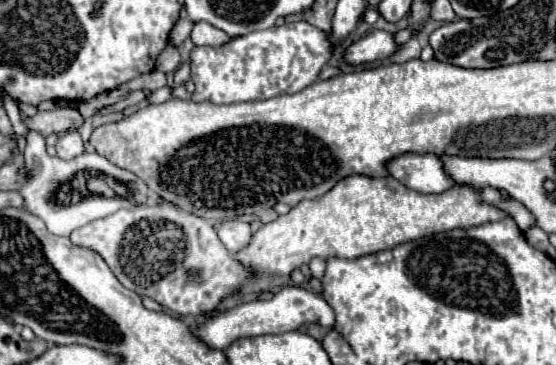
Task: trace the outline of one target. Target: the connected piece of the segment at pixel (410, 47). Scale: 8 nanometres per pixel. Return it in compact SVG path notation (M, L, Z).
M421 31L415 38L403 44L402 48L393 56L390 56L392 58L391 63L403 64L409 60L419 58L423 48L428 45L428 36Z

